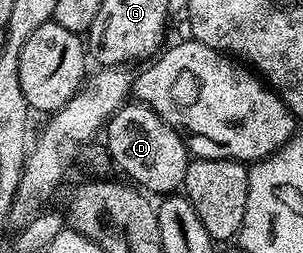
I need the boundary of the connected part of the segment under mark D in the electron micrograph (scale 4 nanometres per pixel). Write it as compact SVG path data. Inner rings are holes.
M136 101L126 102L116 113L111 116L108 123L103 128L103 139L105 135L104 150L107 152L112 166L118 167L122 171L124 178L130 184L136 185L142 192L152 193L157 197L164 197L180 192L185 186L185 174L191 162L191 156L188 147L181 140L181 135L159 113L155 113L146 103Z

